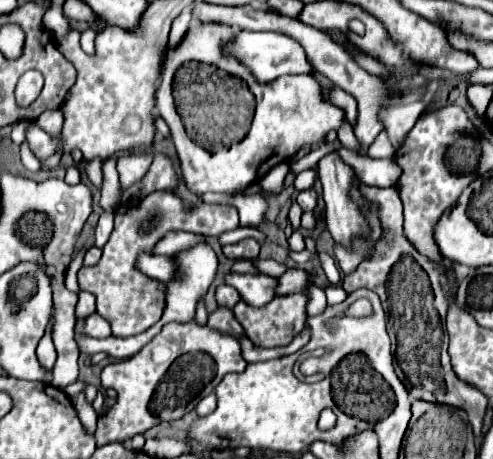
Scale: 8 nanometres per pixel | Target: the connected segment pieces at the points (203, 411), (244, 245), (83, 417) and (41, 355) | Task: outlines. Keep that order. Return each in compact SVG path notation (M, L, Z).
M212 392L212 394L206 396L204 400L200 400L200 404L196 406L196 412L198 412L198 416L208 416L214 408L216 408L216 396L214 396L214 392Z
M246 238L238 244L232 244L232 246L224 246L224 256L230 258L230 260L254 260L260 252L260 244L258 240L252 240L252 238Z
M78 394L72 402L74 402L74 408L78 410L78 418L84 424L84 430L88 434L94 434L96 432L96 422L98 422L98 414L94 412L94 408L86 402L84 394Z
M54 314L50 316L46 334L44 334L44 338L40 340L38 350L36 350L40 364L42 364L44 368L48 368L48 370L54 366L54 360L56 360L56 350L54 350L54 342L52 342L52 334L50 334L50 332L52 332L52 324L54 324Z

